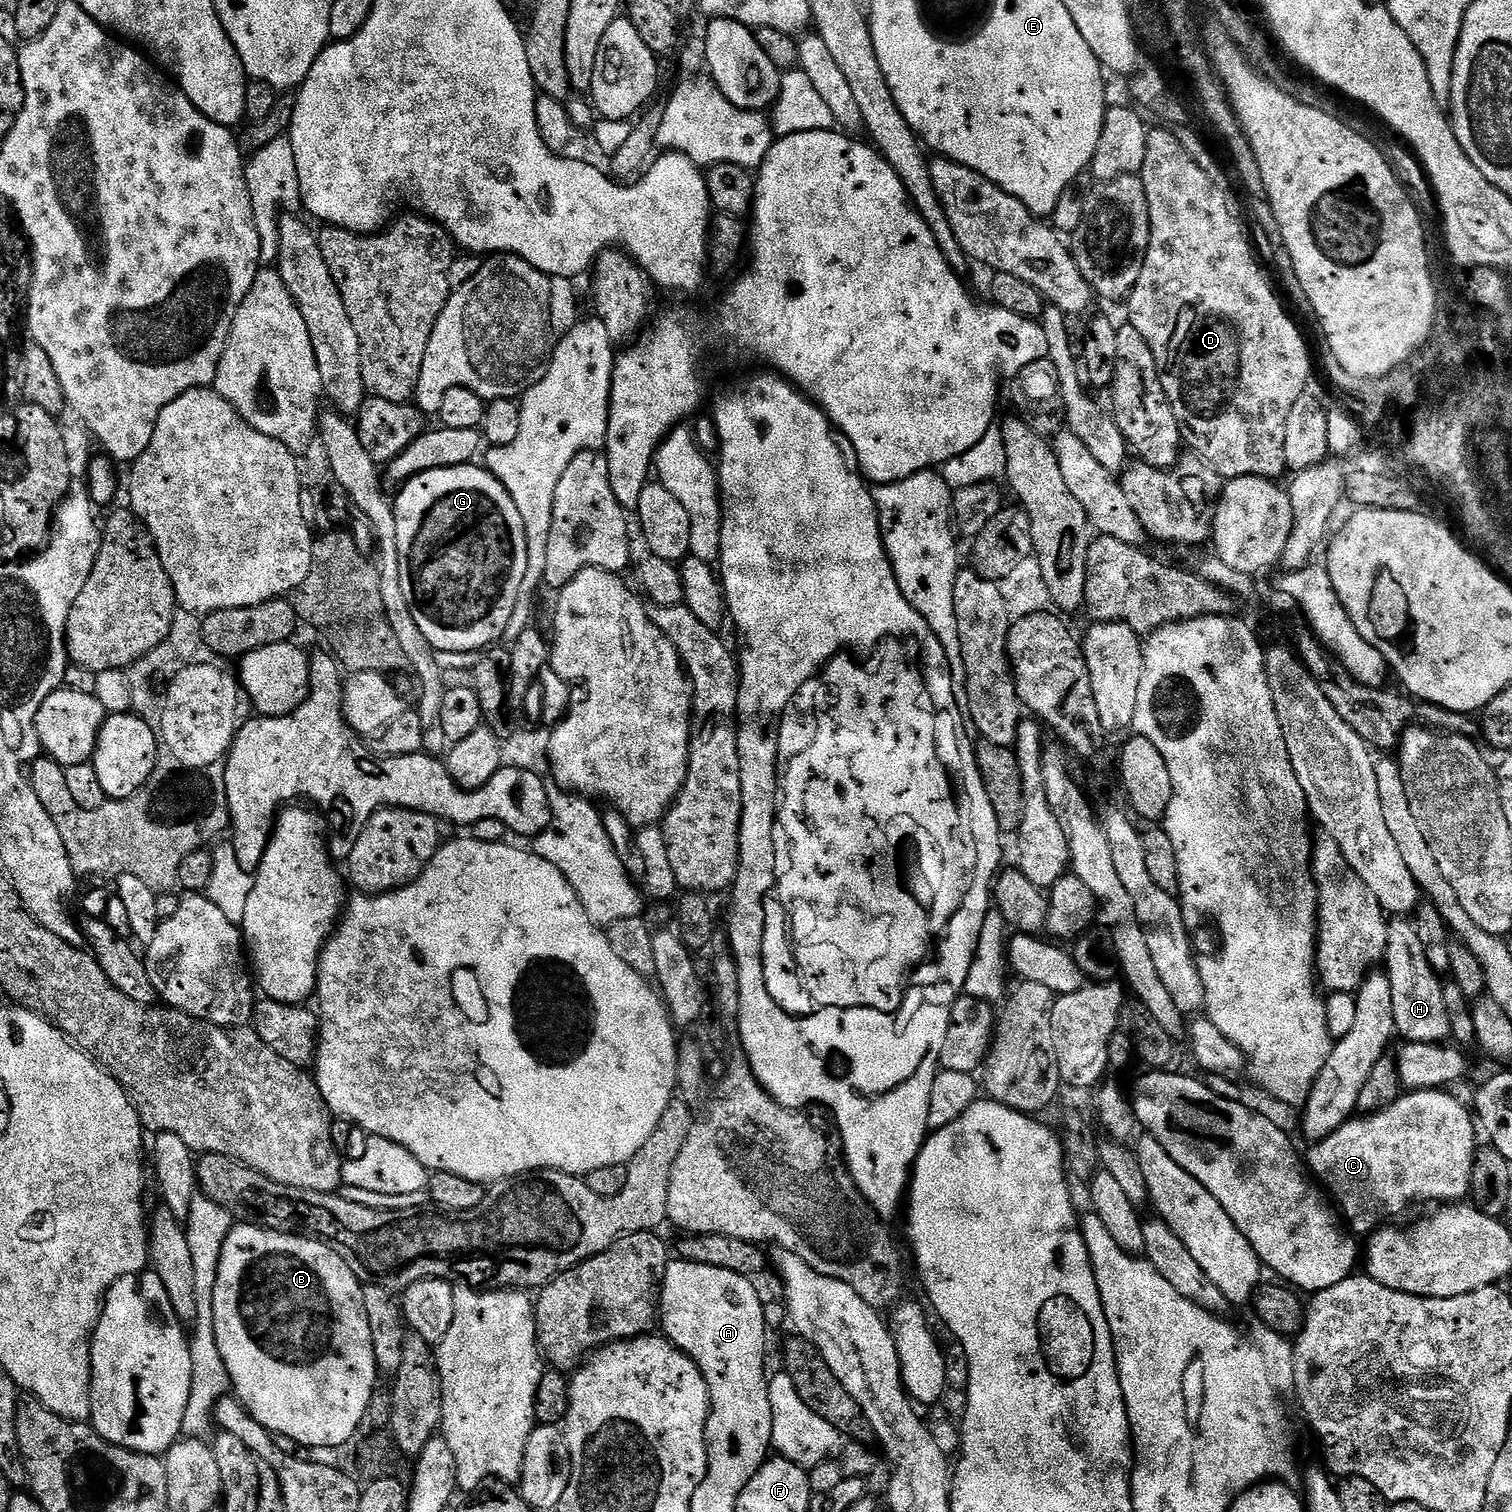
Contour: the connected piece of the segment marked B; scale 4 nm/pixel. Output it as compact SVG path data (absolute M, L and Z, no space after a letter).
M247 1222L237 1223L234 1227L228 1231L228 1237L226 1242L222 1246L222 1254L220 1255L220 1261L216 1267L216 1281L214 1282L214 1290L212 1291L212 1309L214 1310L214 1334L218 1338L218 1350L222 1354L222 1358L226 1362L226 1370L230 1374L232 1379L231 1391L234 1393L239 1403L243 1405L245 1411L249 1415L253 1416L258 1423L264 1428L268 1429L270 1433L275 1434L277 1437L293 1440L297 1446L301 1449L309 1450L314 1447L338 1447L346 1443L347 1440L351 1439L353 1435L359 1433L360 1424L364 1421L364 1415L366 1414L366 1406L370 1406L370 1398L372 1392L378 1387L378 1373L376 1371L376 1359L374 1358L374 1342L372 1341L372 1335L370 1334L370 1322L366 1322L366 1314L364 1313L364 1307L360 1301L360 1293L362 1291L362 1285L356 1276L350 1270L350 1266L346 1266L344 1259L333 1250L329 1244L324 1243L319 1238L313 1238L311 1235L303 1234L304 1236L291 1236L291 1231L288 1230L277 1230L275 1228L265 1228L260 1224L249 1224Z

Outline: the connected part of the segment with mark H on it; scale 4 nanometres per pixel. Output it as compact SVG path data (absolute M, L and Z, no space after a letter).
M1396 918L1388 924L1386 975L1392 995L1392 1022L1397 1033L1413 1044L1438 1044L1452 1035L1450 1018L1444 1005L1442 984L1436 981L1437 973L1428 965L1418 947L1416 929L1404 918Z

